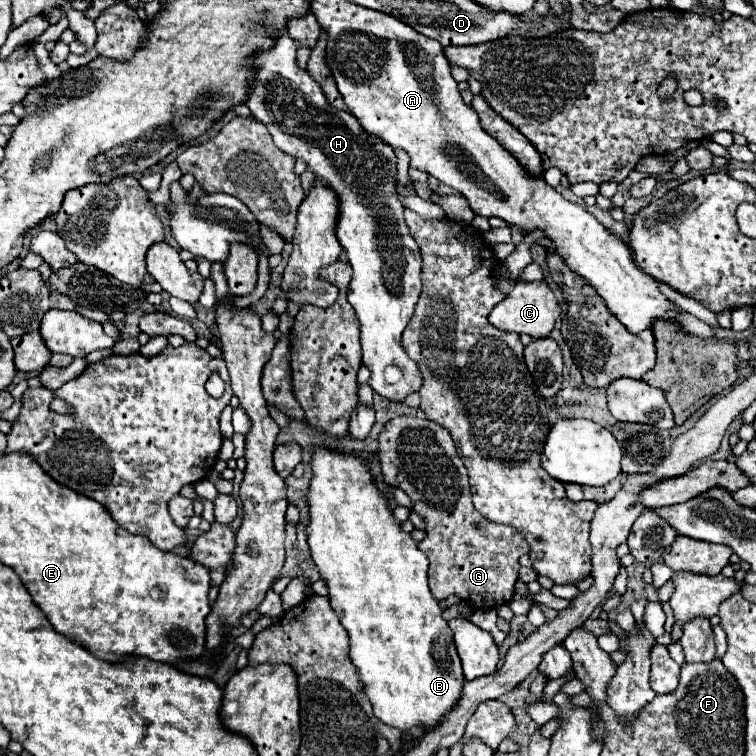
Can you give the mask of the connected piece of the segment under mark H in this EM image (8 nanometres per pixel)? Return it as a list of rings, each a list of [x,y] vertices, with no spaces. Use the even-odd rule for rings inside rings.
[[[287,30],[273,38],[273,46],[269,50],[255,52],[251,62],[257,80],[251,82],[245,104],[249,106],[253,116],[267,126],[275,146],[285,154],[293,156],[295,160],[303,160],[307,168],[315,174],[315,182],[325,184],[339,198],[339,216],[335,232],[353,268],[353,280],[349,284],[347,300],[355,308],[357,318],[361,322],[363,364],[371,370],[369,386],[389,400],[403,400],[407,394],[417,392],[421,388],[421,374],[417,370],[417,364],[401,348],[401,334],[407,322],[411,320],[421,294],[421,256],[415,240],[409,236],[403,218],[405,208],[399,202],[395,190],[395,150],[383,140],[373,140],[351,112],[337,110],[327,102],[321,86],[311,78],[311,74],[305,68],[297,66],[297,40],[293,40],[287,34]]]

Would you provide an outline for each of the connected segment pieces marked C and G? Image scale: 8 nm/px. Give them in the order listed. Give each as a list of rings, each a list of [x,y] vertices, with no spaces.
[[[519,282],[503,302],[499,302],[491,314],[489,320],[495,324],[495,328],[505,332],[517,332],[517,334],[529,334],[533,338],[545,338],[555,326],[555,320],[561,316],[561,306],[551,292],[551,288],[545,282]]]
[[[395,416],[393,420],[385,424],[385,428],[379,434],[377,456],[381,462],[381,472],[385,482],[401,488],[413,500],[411,510],[415,510],[419,516],[425,518],[427,528],[425,528],[425,538],[419,542],[419,548],[431,560],[429,584],[431,584],[433,596],[437,600],[445,600],[447,596],[457,596],[477,610],[489,610],[489,608],[507,604],[515,594],[517,570],[521,568],[519,558],[529,552],[529,544],[525,542],[521,534],[517,534],[515,528],[493,524],[475,510],[471,502],[467,470],[455,450],[449,430],[445,430],[441,424],[427,418]]]

